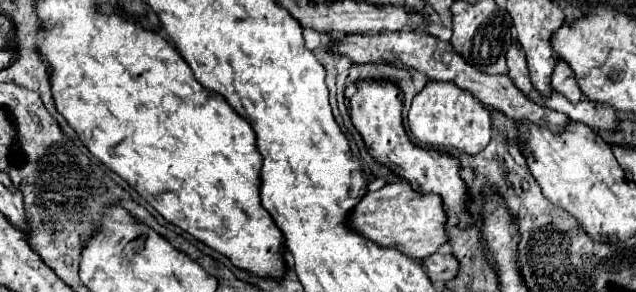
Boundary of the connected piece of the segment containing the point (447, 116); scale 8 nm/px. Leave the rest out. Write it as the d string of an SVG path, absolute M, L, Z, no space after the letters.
M427 82L425 88L413 98L409 108L409 130L421 146L455 148L465 154L479 154L491 140L491 116L469 90L461 90L453 82Z

